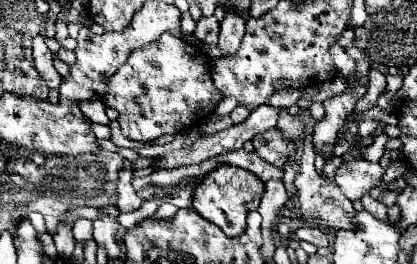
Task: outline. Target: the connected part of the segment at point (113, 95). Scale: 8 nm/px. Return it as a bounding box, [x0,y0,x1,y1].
[102,34,224,142]

